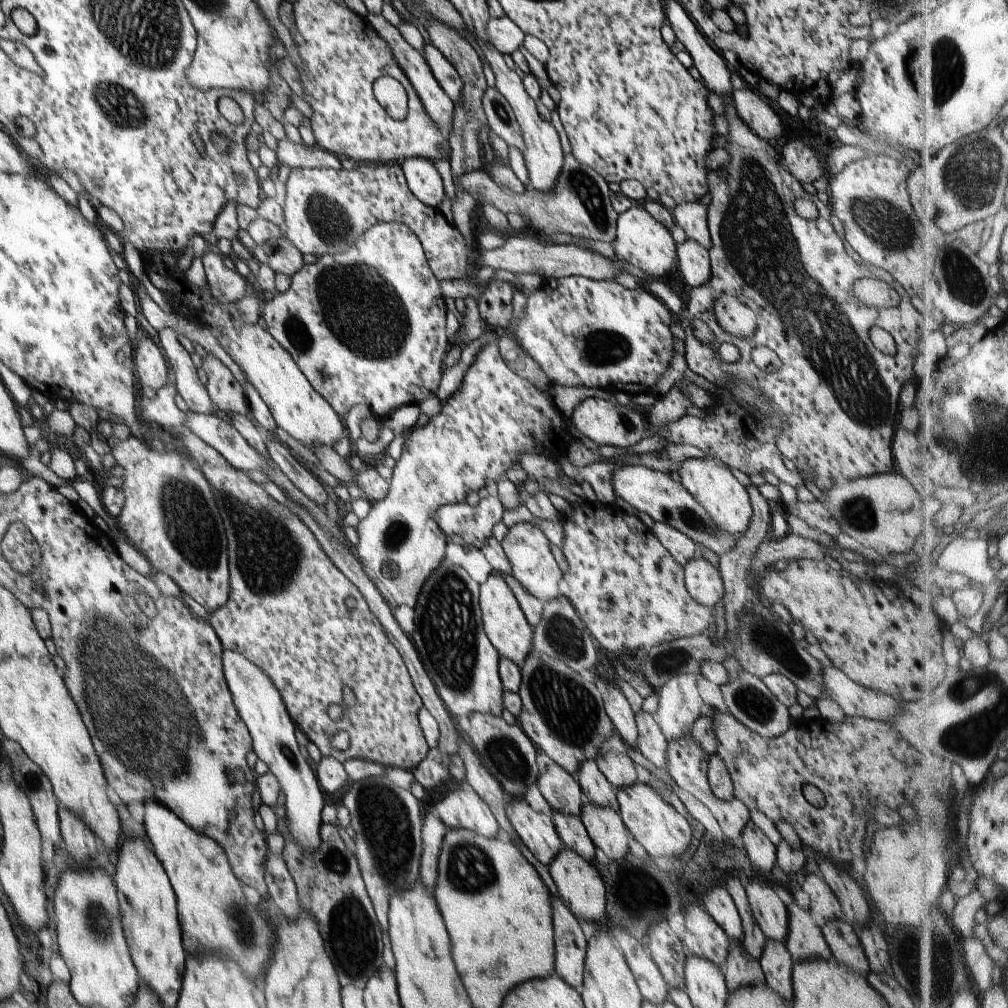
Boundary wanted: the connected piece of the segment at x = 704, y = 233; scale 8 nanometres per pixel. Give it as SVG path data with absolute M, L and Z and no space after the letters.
M700 201L677 205L671 212L675 224L686 233L688 240L698 242L703 248L710 249L712 238L708 231L707 206Z

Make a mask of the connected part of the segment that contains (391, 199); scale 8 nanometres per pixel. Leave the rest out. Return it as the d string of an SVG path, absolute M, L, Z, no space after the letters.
M359 163L355 170L343 168L292 169L284 198L285 236L303 254L325 256L348 250L376 222L398 222L418 238L437 282L464 279L468 268L466 242L438 208L423 204L409 190L397 164Z

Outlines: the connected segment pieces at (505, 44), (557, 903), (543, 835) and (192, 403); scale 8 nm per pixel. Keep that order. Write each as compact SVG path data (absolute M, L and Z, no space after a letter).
M508 16L491 17L486 22L486 42L490 42L502 56L512 55L519 49L524 37L524 32Z
M552 897L551 911L555 938L555 974L581 993L587 941L579 920L564 902Z
M515 798L505 808L516 835L536 859L549 867L563 844L553 819L532 810L523 798Z
M170 327L158 331L160 344L166 352L166 358L176 376L177 393L182 396L190 411L212 414L212 399L209 397L205 384L202 384L190 354L178 341L177 332Z

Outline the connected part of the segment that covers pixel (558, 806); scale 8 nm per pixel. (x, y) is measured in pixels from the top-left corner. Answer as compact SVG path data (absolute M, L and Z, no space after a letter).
M544 752L538 760L546 764L546 770L539 774L537 781L538 790L546 802L556 812L580 817L585 799L577 780Z

